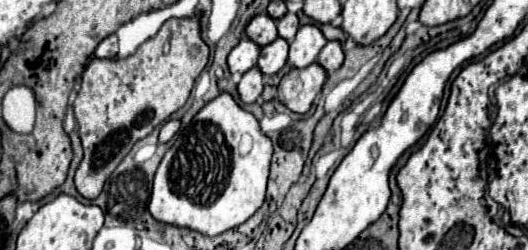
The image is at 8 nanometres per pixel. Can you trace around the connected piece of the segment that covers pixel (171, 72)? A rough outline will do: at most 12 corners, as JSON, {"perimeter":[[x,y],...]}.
{"perimeter":[[168,20],[126,60],[94,58],[74,100],[94,200],[186,104],[210,50]]}

